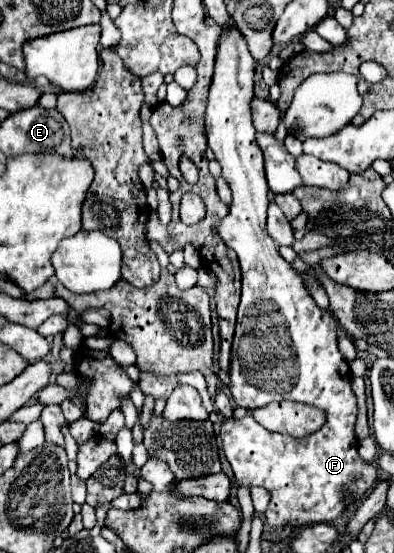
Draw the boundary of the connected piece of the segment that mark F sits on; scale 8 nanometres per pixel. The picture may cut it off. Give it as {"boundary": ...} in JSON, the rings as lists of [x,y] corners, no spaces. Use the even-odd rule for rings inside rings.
{"boundary":[[[233,21],[225,25],[217,43],[217,59],[215,59],[215,75],[209,91],[207,111],[205,111],[205,131],[209,147],[215,153],[223,173],[221,177],[229,183],[233,191],[233,201],[229,207],[229,215],[217,225],[221,239],[237,253],[243,277],[243,291],[237,315],[237,329],[233,339],[233,357],[231,357],[231,395],[239,407],[249,411],[259,409],[271,401],[297,401],[319,407],[325,411],[325,423],[319,431],[303,437],[293,439],[289,435],[279,435],[263,429],[253,417],[243,419],[229,419],[221,427],[223,439],[223,453],[233,467],[235,479],[239,485],[255,487],[261,485],[271,491],[271,503],[265,511],[265,519],[271,527],[291,525],[303,527],[313,523],[329,523],[337,519],[345,511],[341,489],[349,487],[355,499],[361,499],[371,485],[377,481],[377,469],[371,463],[361,461],[357,455],[357,439],[353,433],[355,417],[357,417],[357,399],[351,391],[351,371],[347,361],[337,349],[337,321],[329,311],[317,307],[313,297],[303,287],[303,279],[299,273],[287,263],[279,251],[275,241],[269,237],[265,229],[267,219],[267,205],[269,205],[269,185],[265,179],[265,165],[263,165],[263,151],[255,139],[255,127],[251,119],[251,99],[253,95],[253,81],[255,77],[255,59],[247,49],[247,41],[237,29]],[[273,387],[291,387],[285,393],[277,393]]]}

